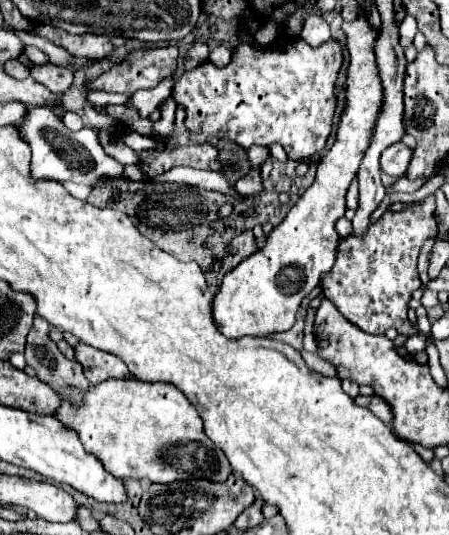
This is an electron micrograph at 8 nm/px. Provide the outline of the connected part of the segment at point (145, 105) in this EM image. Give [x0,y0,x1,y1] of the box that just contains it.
[128,81,174,117]

